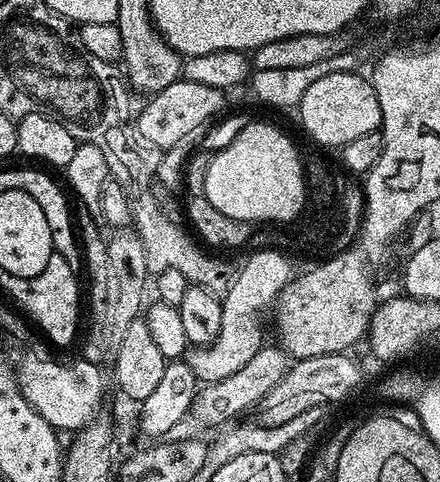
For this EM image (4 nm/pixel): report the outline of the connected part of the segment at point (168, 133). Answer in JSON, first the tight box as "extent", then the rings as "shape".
{"extent":[136,78,226,150],"shape":[[[181,78],[166,86],[166,90],[153,92],[147,97],[148,105],[141,112],[139,109],[136,125],[146,142],[155,148],[167,150],[182,143],[187,136],[194,135],[200,127],[199,132],[209,122],[215,121],[225,111],[224,96],[226,92],[223,88],[202,86],[202,82],[190,82]]]}

